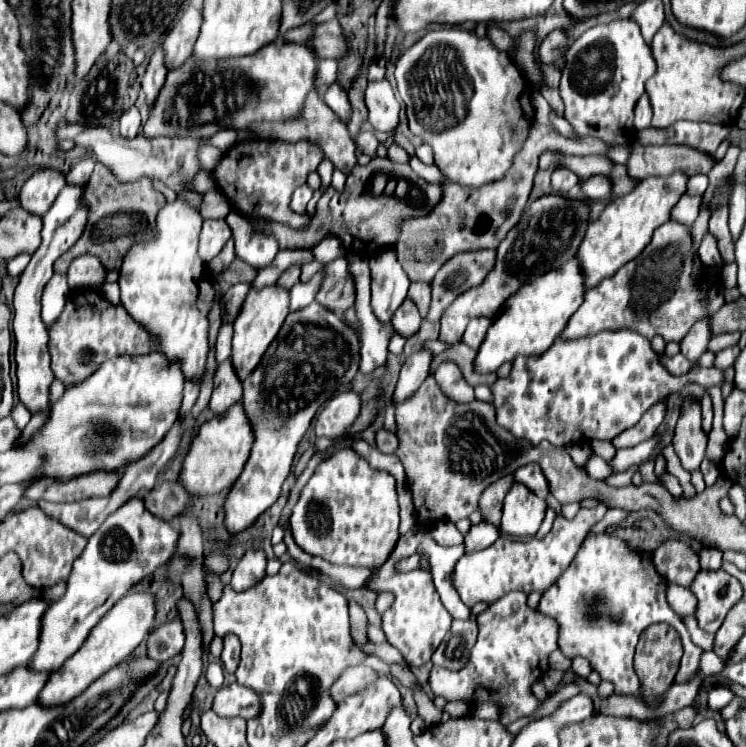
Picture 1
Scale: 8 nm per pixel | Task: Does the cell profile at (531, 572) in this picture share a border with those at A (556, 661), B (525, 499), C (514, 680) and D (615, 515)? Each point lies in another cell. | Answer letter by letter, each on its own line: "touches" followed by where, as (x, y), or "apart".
A: apart
B: touches (516, 538)
C: touches (508, 593)
D: touches (598, 521)

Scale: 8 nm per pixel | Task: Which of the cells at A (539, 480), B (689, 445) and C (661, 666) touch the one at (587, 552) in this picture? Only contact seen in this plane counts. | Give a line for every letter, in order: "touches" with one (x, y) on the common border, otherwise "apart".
A: apart
B: apart
C: touches (638, 641)

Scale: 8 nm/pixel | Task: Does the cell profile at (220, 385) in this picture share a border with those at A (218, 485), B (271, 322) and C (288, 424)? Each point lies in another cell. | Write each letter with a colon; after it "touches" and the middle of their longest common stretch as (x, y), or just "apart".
A: touches (228, 409)
B: touches (235, 370)
C: touches (242, 391)

